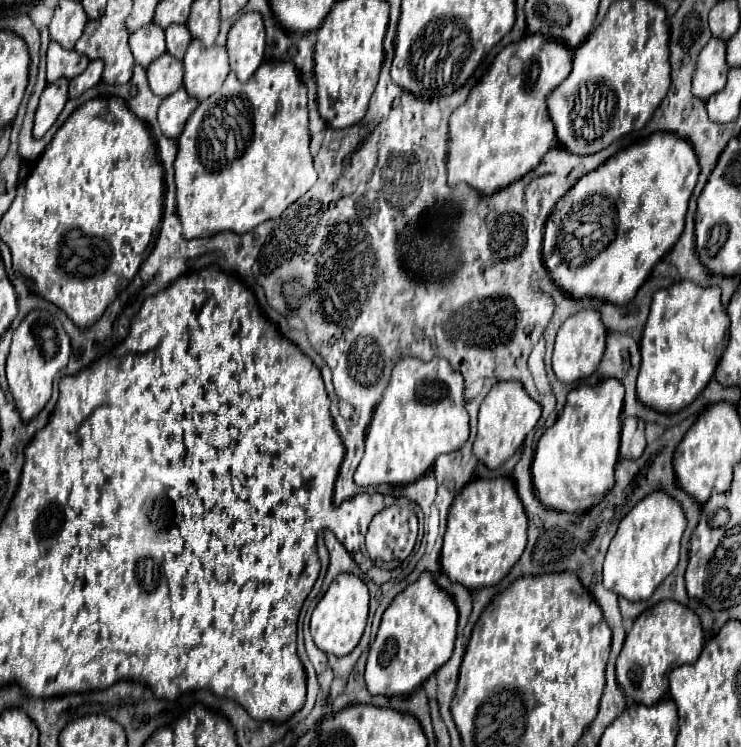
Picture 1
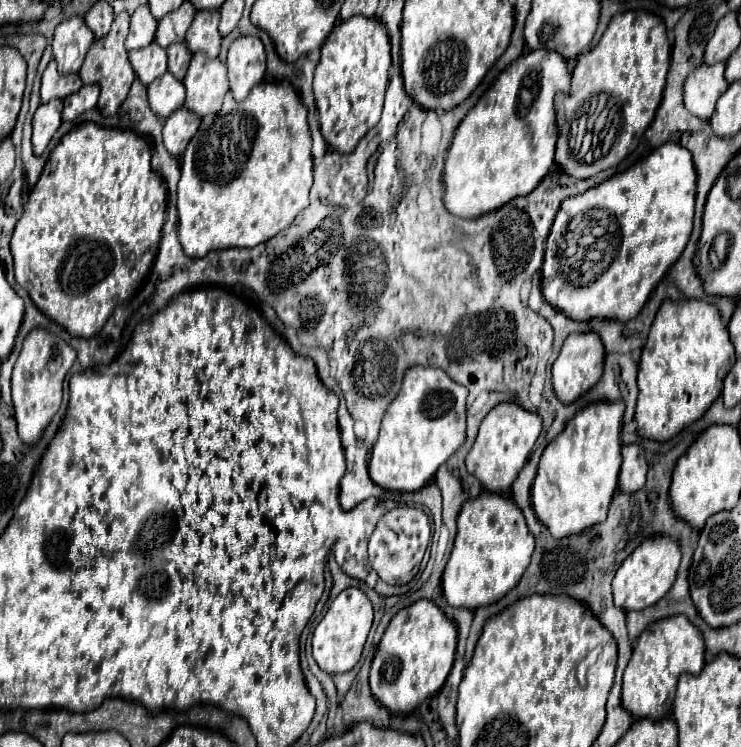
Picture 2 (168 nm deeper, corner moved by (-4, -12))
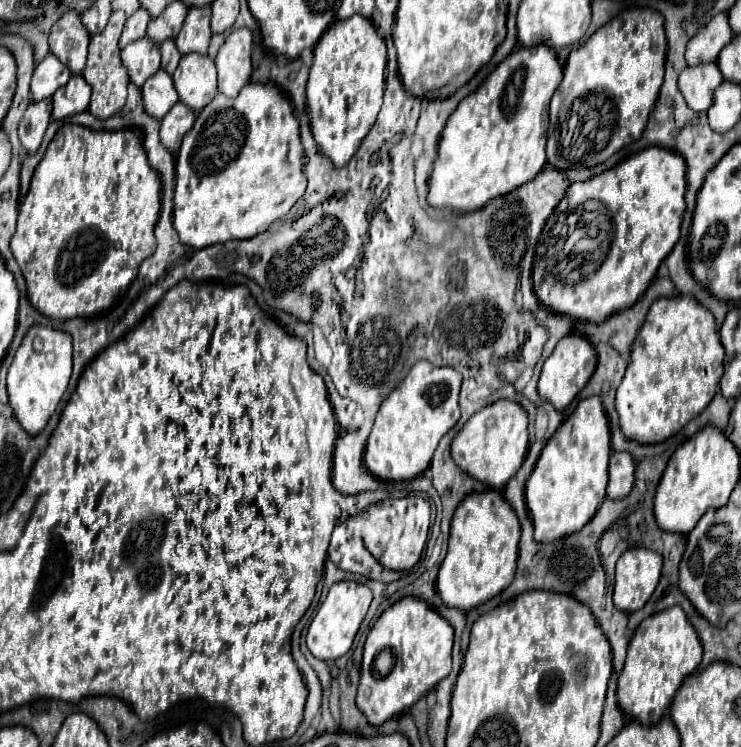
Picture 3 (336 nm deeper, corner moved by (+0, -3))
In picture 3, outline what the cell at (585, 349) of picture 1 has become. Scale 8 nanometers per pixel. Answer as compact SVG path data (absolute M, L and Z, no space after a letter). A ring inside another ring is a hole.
M577 333L565 335L553 349L551 357L543 363L543 371L541 371L539 385L537 385L539 395L543 399L547 399L555 409L563 411L573 401L573 397L585 387L585 383L589 381L589 377L595 371L595 365L597 365L597 353L595 353L591 341Z

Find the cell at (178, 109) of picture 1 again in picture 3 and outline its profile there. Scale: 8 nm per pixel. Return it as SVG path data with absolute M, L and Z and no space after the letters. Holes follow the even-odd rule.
M181 101L171 107L171 111L161 119L161 143L171 151L177 153L177 147L181 147L181 139L191 131L195 123L195 113L185 107Z

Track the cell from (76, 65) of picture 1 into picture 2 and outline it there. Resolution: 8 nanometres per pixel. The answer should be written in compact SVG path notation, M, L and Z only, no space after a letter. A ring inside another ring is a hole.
M51 60L49 66L47 66L45 72L43 72L43 78L41 78L41 102L49 102L49 100L53 100L53 98L65 98L65 96L77 92L81 86L83 86L83 82L81 82L79 74L65 74L65 76L61 76L61 74L57 72L57 62Z

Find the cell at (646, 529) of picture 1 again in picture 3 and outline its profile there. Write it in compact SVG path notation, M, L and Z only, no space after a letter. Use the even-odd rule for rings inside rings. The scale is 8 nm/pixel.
M643 547L627 549L615 569L615 607L625 613L641 609L659 583L661 567L663 557L657 551L647 551Z

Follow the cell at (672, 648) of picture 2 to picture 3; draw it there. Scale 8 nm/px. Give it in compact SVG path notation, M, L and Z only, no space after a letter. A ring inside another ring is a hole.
M675 605L665 611L653 613L637 627L627 649L627 659L619 677L617 691L621 711L625 711L625 715L643 725L657 723L667 711L669 703L673 701L673 695L681 685L681 679L697 671L701 663L701 653L703 647L697 637L697 631L689 623L681 607Z

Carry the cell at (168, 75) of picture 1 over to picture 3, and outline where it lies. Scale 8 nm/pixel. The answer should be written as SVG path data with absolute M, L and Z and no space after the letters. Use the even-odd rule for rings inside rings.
M159 69L153 77L149 77L143 83L141 93L145 111L149 111L149 115L153 115L155 119L161 119L173 107L173 103L177 103L177 91L173 79L163 69Z

